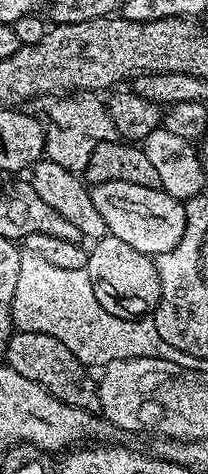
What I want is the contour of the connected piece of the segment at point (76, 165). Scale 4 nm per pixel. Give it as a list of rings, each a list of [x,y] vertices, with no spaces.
[[[92,91],[62,93],[41,105],[40,114],[43,116],[45,128],[44,158],[55,161],[55,165],[63,165],[63,169],[84,172],[91,157],[91,149],[95,149],[95,145],[119,139],[100,94]]]

